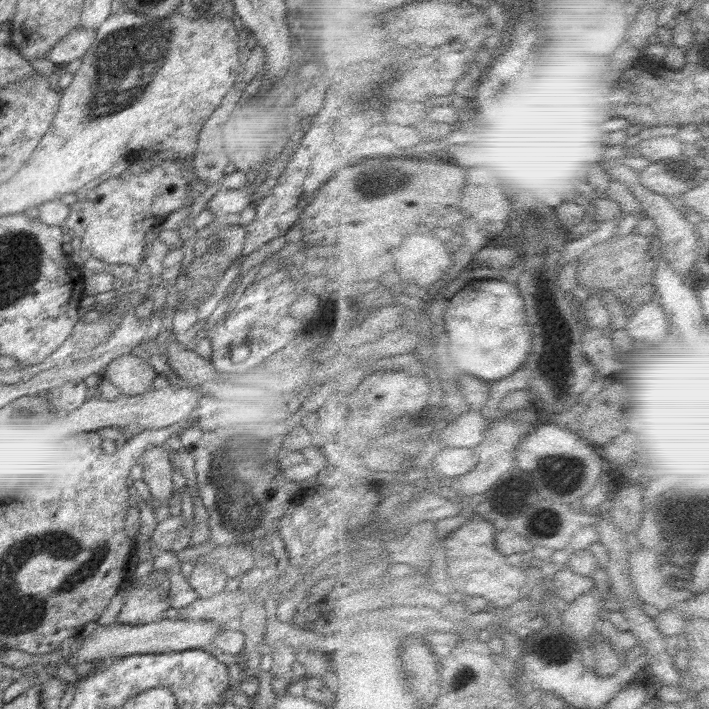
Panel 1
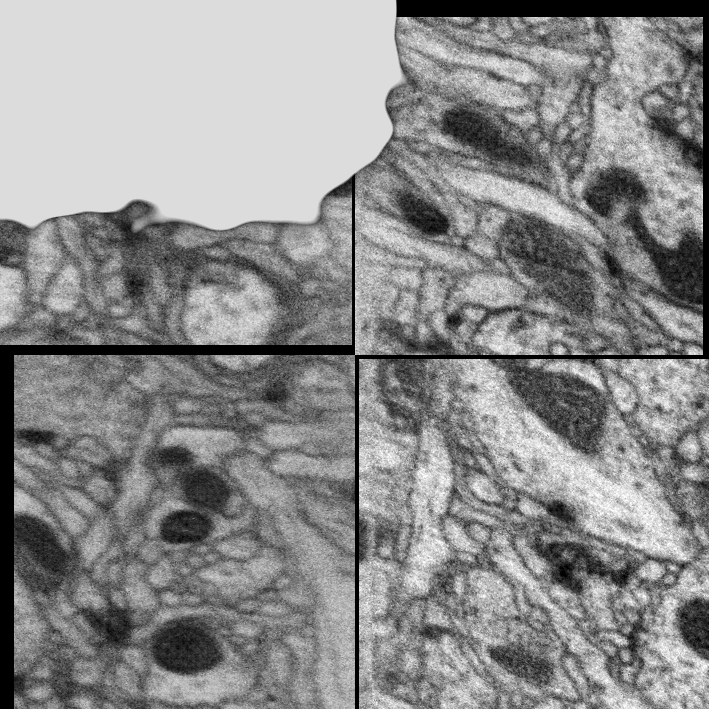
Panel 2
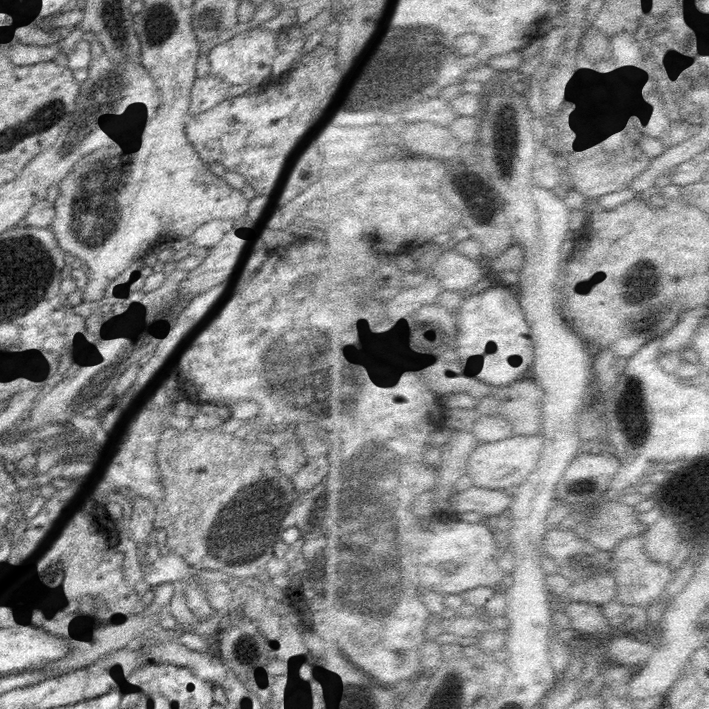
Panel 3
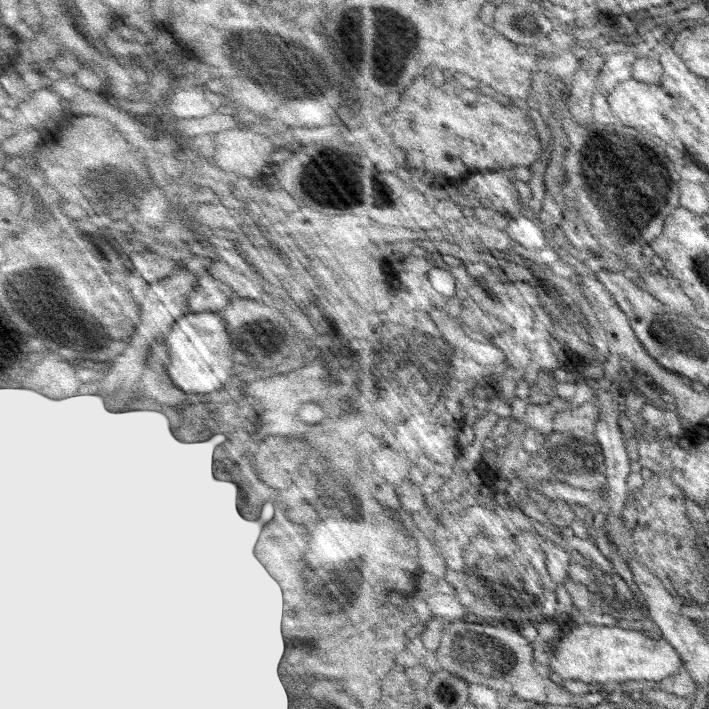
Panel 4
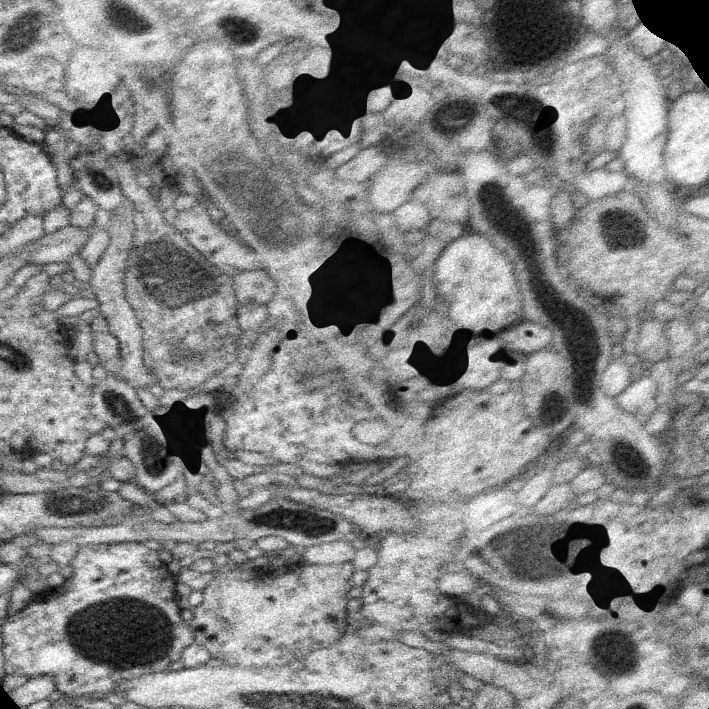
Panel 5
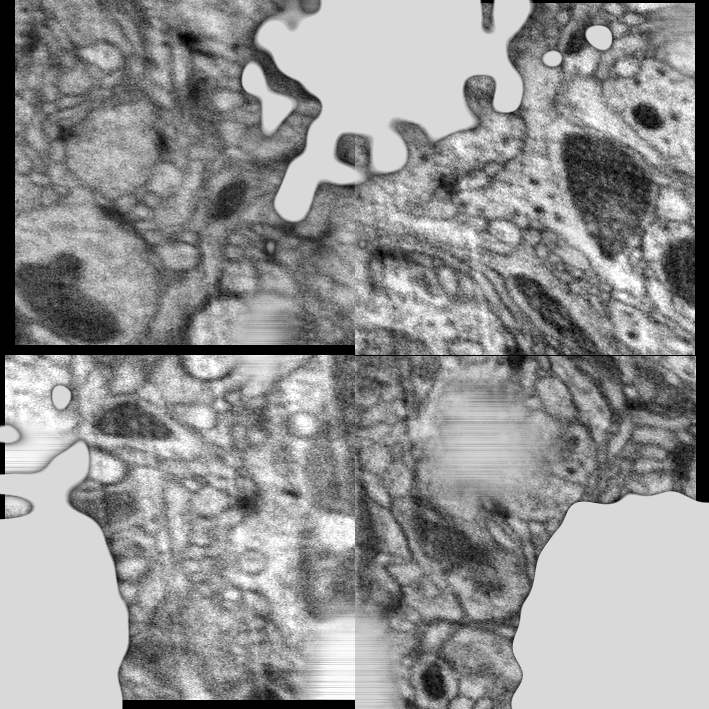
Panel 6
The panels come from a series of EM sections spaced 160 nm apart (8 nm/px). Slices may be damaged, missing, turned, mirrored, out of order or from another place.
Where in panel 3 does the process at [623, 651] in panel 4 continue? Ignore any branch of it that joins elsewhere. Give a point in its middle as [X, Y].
[24, 647]

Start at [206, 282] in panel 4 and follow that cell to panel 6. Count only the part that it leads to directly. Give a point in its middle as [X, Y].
[239, 278]

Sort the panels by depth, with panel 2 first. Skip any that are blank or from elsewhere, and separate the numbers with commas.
2, 1, 5, 3, 6, 4

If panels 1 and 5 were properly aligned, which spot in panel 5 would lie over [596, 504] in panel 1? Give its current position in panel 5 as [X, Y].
[458, 89]

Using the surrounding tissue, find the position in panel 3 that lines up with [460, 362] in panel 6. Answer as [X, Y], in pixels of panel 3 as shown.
[222, 352]

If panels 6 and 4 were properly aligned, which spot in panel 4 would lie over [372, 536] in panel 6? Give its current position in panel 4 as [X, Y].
[385, 535]

